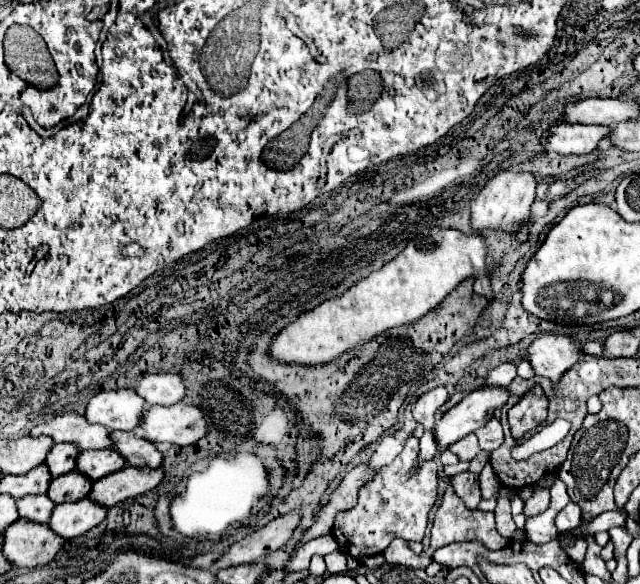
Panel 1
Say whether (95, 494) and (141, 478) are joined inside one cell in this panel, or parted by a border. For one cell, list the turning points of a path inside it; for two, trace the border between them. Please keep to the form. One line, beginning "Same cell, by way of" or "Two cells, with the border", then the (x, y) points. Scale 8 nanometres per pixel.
Same cell, by way of (118, 483)

